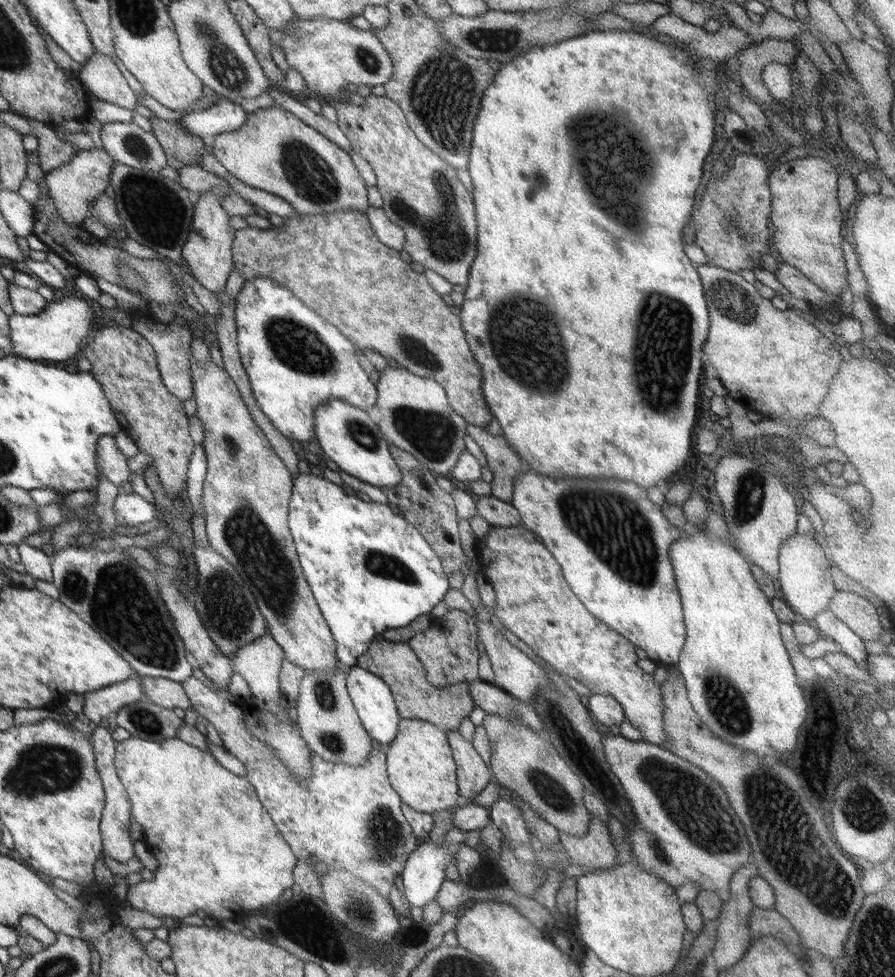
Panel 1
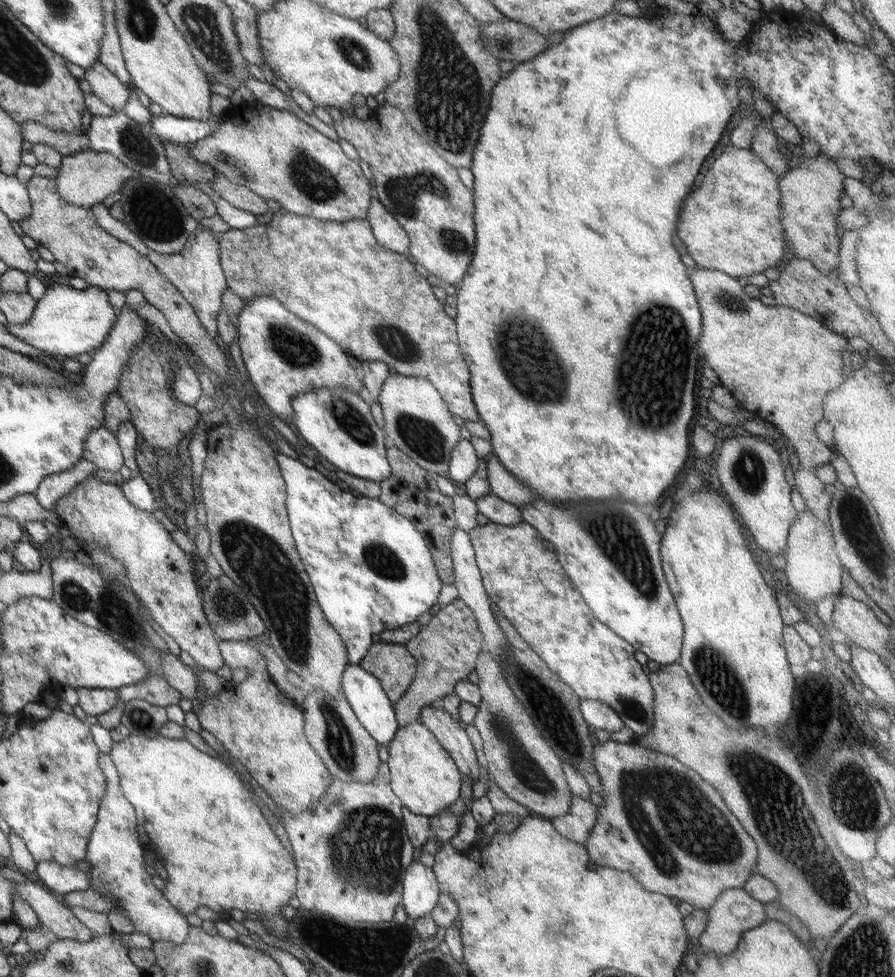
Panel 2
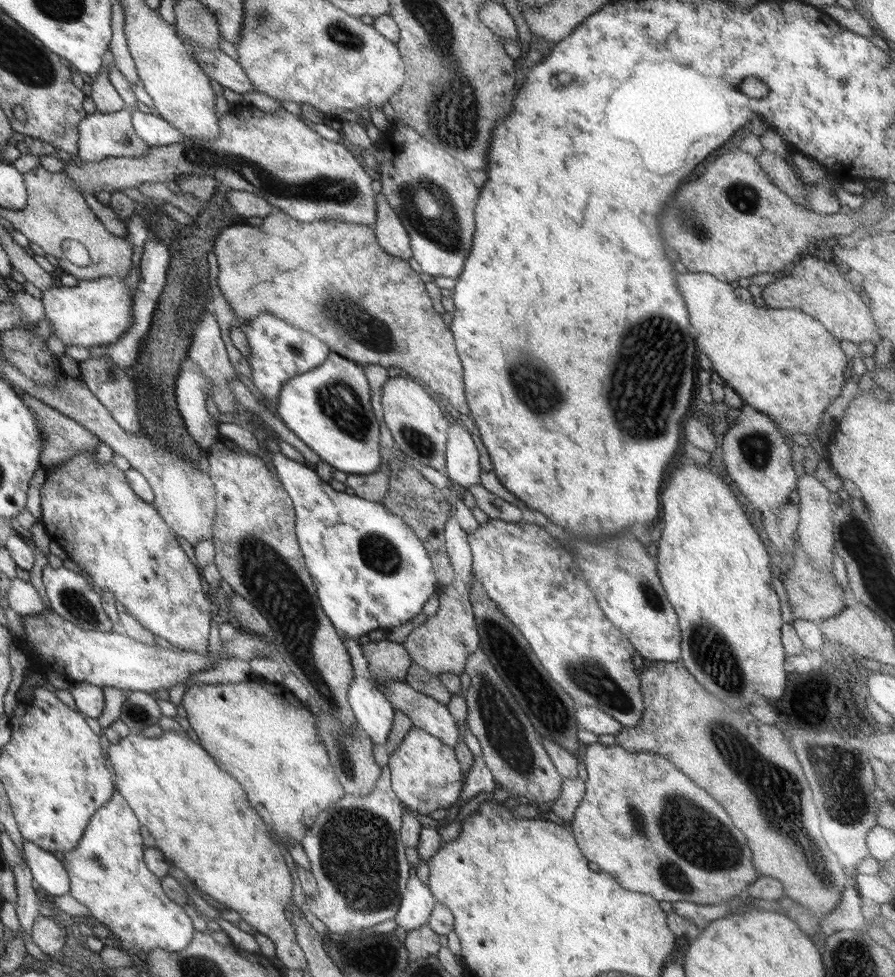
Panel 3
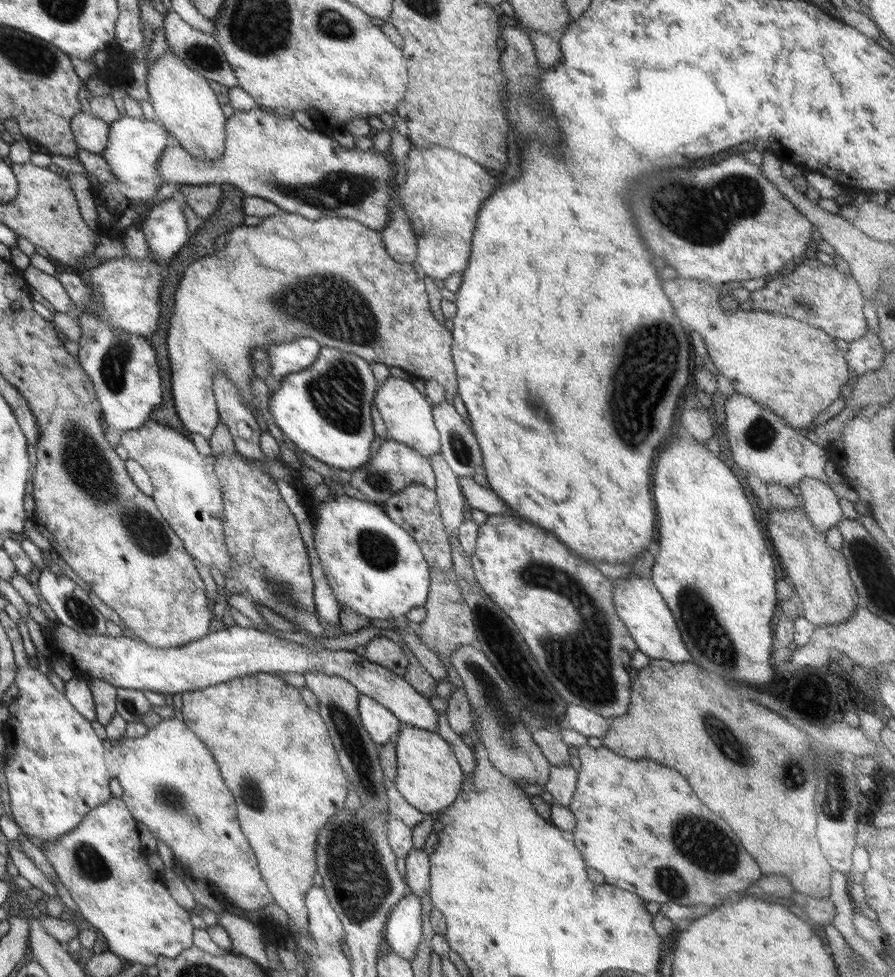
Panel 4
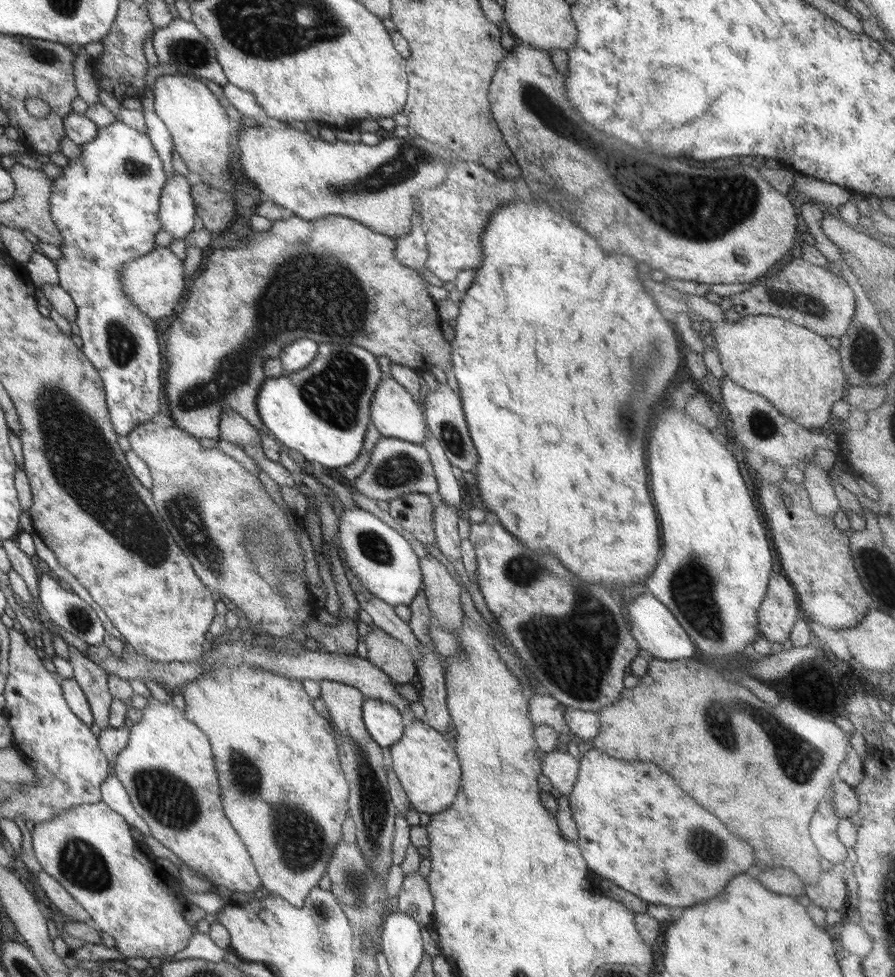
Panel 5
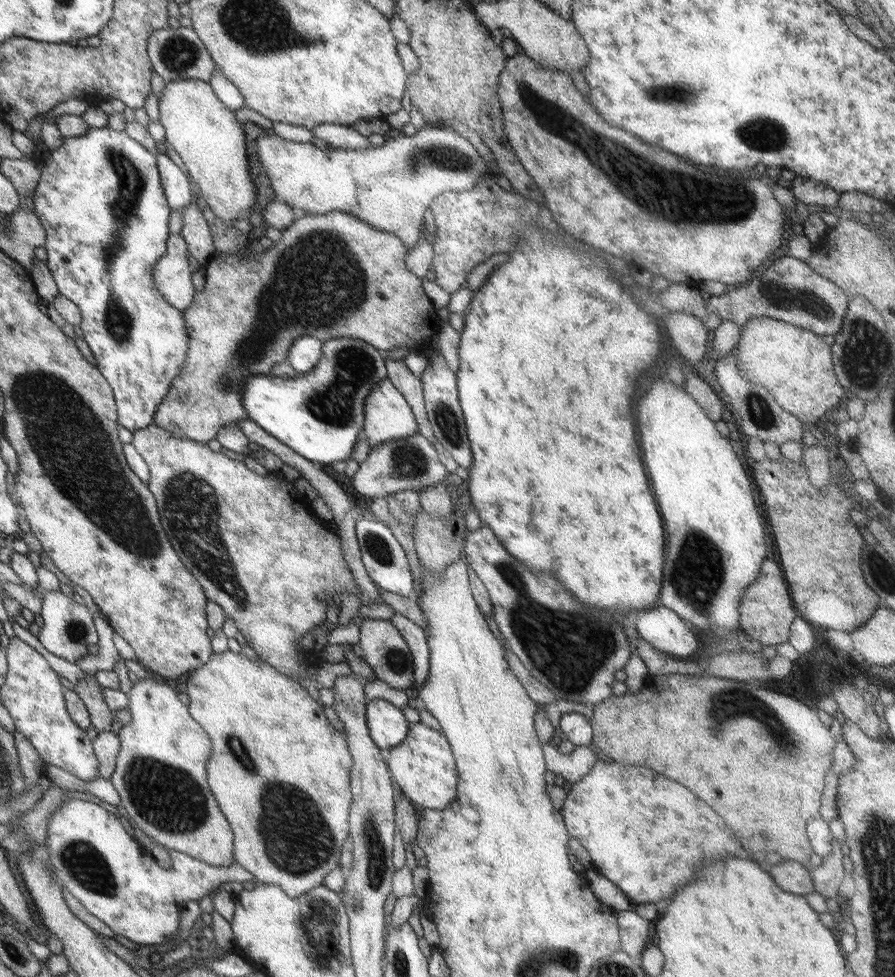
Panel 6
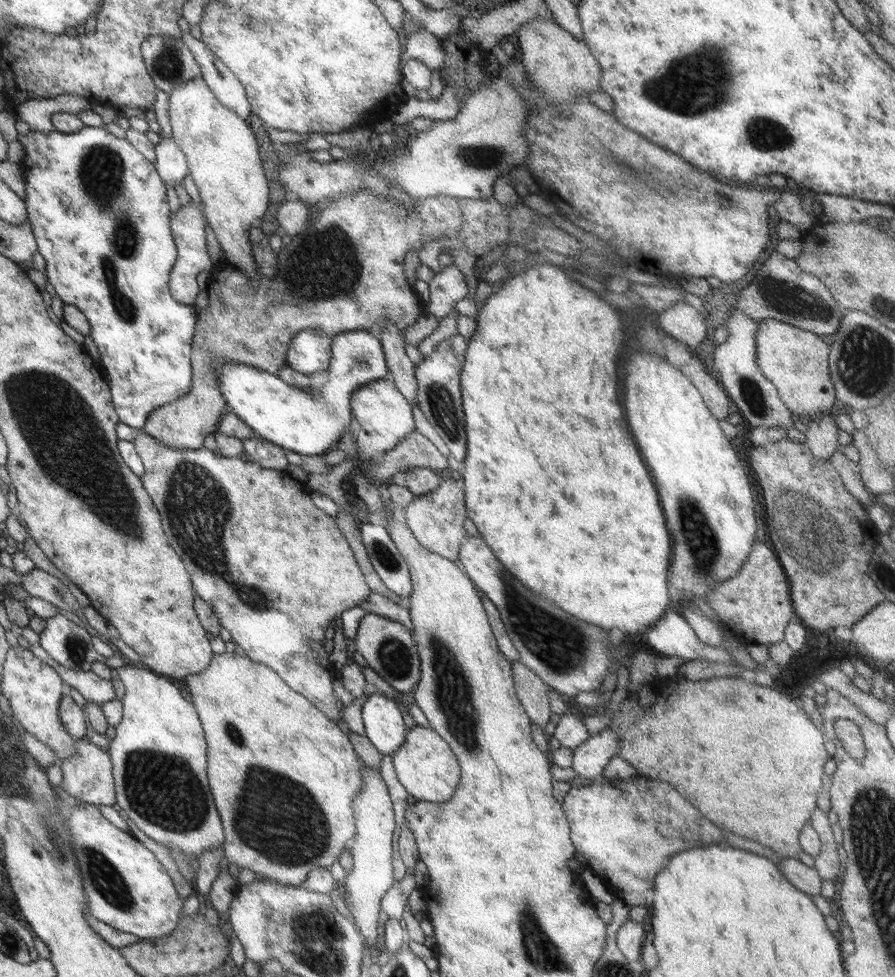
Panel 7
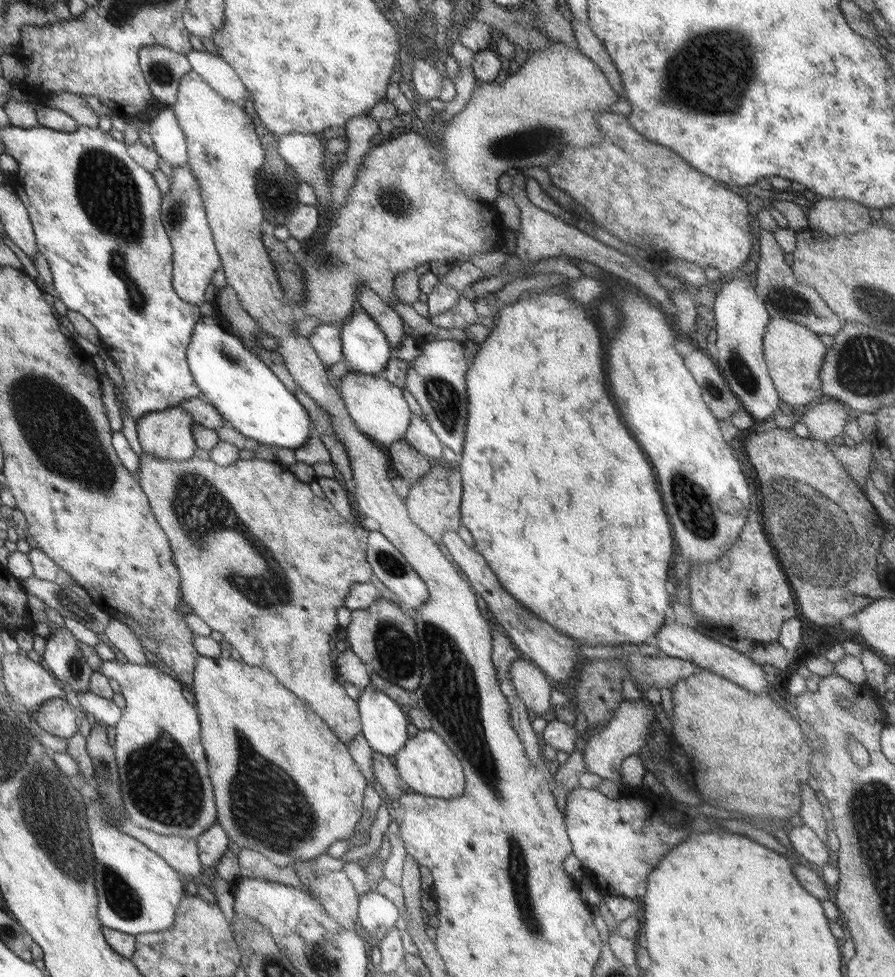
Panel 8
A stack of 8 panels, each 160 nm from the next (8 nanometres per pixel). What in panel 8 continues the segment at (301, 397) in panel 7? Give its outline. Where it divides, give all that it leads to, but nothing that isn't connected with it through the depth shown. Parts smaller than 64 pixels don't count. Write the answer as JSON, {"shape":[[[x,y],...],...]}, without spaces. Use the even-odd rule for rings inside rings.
{"shape":[[[354,307],[340,329],[341,354],[347,372],[382,375],[390,357],[390,344],[375,321]],[[200,316],[195,321],[186,346],[185,359],[201,398],[213,405],[221,419],[229,422],[241,436],[257,444],[273,446],[275,449],[293,450],[306,442],[312,428],[304,408],[261,360],[251,354],[237,337],[223,328],[216,316]]]}

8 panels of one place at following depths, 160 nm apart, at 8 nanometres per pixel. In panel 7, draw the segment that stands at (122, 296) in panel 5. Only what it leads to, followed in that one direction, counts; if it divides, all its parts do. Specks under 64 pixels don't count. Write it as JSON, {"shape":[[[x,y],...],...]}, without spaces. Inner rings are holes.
{"shape":[[[82,125],[74,133],[60,133],[50,131],[47,134],[39,131],[29,131],[16,136],[25,155],[20,162],[24,178],[24,205],[26,206],[26,220],[31,227],[36,242],[37,252],[45,262],[46,278],[53,286],[56,297],[63,303],[78,308],[90,326],[90,336],[97,347],[102,370],[109,380],[111,405],[118,420],[128,426],[133,432],[141,430],[145,424],[146,416],[160,406],[175,402],[189,392],[191,387],[190,353],[192,338],[195,330],[196,312],[191,305],[179,304],[169,292],[169,279],[171,269],[176,261],[176,248],[169,228],[170,210],[166,201],[166,188],[160,179],[154,165],[145,161],[139,153],[125,140],[105,131],[104,126],[93,128]]]}

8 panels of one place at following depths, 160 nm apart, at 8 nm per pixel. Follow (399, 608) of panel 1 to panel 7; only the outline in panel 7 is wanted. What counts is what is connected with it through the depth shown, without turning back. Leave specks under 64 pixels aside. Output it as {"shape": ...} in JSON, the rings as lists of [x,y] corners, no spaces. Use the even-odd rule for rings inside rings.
{"shape":[[[361,523],[357,528],[360,541],[367,551],[367,562],[372,564],[382,583],[399,597],[408,597],[412,586],[408,566],[392,540],[386,528],[371,523]]]}

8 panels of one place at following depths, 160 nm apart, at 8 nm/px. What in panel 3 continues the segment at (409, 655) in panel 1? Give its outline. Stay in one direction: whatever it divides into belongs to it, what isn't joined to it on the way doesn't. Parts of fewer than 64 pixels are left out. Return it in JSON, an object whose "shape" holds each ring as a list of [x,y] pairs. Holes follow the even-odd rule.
{"shape":[[[383,639],[369,641],[360,647],[367,661],[368,671],[375,681],[388,683],[404,680],[411,660],[401,644]]]}

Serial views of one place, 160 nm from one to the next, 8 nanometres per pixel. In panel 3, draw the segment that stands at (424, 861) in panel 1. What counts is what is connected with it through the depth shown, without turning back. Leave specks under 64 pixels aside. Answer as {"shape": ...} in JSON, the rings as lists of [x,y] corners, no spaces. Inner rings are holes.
{"shape":[[[410,872],[394,921],[405,934],[426,924],[435,904],[430,890]]]}

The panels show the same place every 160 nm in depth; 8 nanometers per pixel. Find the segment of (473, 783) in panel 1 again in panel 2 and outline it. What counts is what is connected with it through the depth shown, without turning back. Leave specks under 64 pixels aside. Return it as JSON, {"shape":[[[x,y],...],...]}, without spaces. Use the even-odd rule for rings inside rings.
{"shape":[[[440,704],[420,708],[419,717],[419,722],[437,739],[449,758],[453,759],[461,780],[462,776],[468,776],[472,778],[472,782],[476,782],[479,778],[479,766],[471,741],[464,731],[464,725],[456,721],[450,715],[450,711]]]}

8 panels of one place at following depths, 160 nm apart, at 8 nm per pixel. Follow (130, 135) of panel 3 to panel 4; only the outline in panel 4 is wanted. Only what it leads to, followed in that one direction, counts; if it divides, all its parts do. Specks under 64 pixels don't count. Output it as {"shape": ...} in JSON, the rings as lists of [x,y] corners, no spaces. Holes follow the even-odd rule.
{"shape":[[[77,113],[70,120],[70,131],[77,148],[91,154],[101,154],[107,140],[108,124],[90,113]]]}

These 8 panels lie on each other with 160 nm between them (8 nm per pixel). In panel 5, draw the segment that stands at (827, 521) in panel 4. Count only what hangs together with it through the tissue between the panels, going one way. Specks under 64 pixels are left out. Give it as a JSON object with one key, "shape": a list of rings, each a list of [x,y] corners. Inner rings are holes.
{"shape":[[[811,460],[806,464],[803,473],[803,486],[813,512],[821,516],[835,514],[840,506],[833,492],[834,488],[828,481],[827,472]]]}

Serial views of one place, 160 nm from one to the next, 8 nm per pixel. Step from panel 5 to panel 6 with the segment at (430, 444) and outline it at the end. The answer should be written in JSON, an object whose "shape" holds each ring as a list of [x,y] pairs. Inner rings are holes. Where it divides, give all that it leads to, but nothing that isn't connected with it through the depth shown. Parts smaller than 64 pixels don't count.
{"shape":[[[384,356],[383,364],[386,369],[386,379],[391,382],[391,385],[403,396],[403,399],[409,405],[418,427],[418,433],[422,434],[433,444],[435,438],[429,425],[429,420],[427,420],[425,415],[420,380],[409,372],[402,360],[391,360],[389,357]]]}

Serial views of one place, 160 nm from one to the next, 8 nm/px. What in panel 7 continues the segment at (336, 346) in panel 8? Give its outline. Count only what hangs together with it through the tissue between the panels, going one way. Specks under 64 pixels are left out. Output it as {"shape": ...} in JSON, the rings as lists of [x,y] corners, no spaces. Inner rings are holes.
{"shape":[[[304,328],[296,332],[286,348],[286,367],[301,374],[327,371],[332,337],[321,331]]]}

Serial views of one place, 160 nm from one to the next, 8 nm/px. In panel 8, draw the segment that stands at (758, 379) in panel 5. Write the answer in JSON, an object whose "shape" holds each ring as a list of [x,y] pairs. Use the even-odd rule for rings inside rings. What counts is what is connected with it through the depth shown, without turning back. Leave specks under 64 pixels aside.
{"shape":[[[770,317],[762,340],[762,356],[768,376],[779,400],[793,406],[795,410],[806,409],[811,400],[821,399],[819,370],[827,350],[812,330],[792,320]]]}

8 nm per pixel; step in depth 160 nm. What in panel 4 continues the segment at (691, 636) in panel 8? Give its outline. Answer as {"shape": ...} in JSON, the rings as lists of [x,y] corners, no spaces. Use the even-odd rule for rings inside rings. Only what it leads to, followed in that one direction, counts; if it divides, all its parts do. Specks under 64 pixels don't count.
{"shape":[[[618,578],[613,580],[613,586],[612,597],[617,616],[636,644],[636,650],[640,650],[650,659],[668,660],[672,663],[691,661],[689,652],[683,646],[674,616],[650,579],[619,580]]]}

